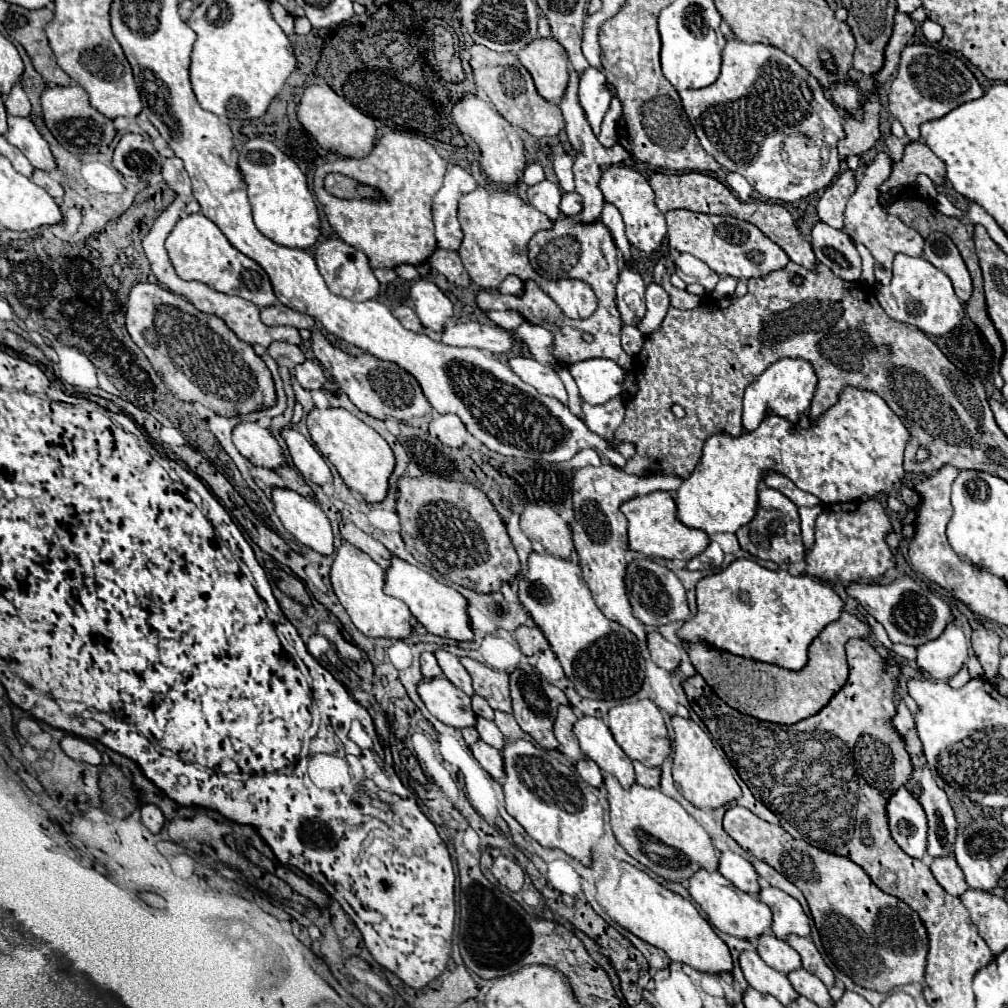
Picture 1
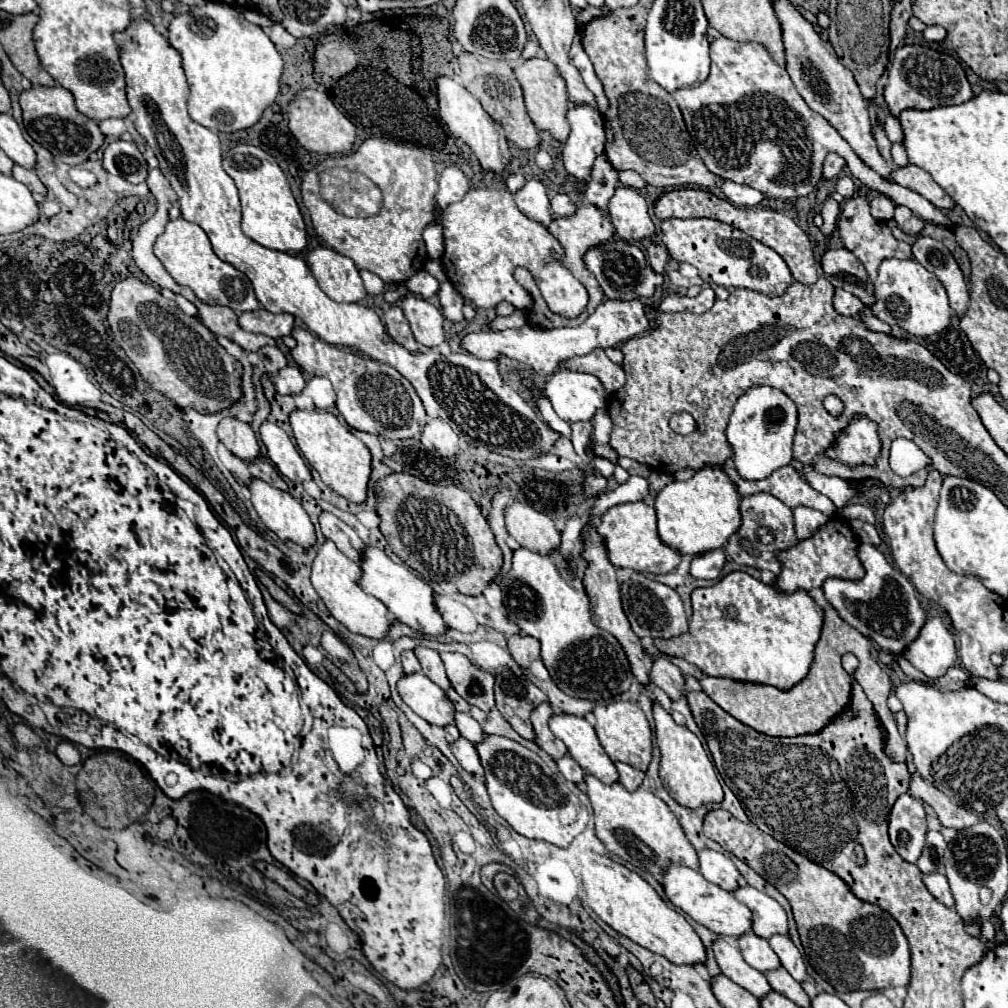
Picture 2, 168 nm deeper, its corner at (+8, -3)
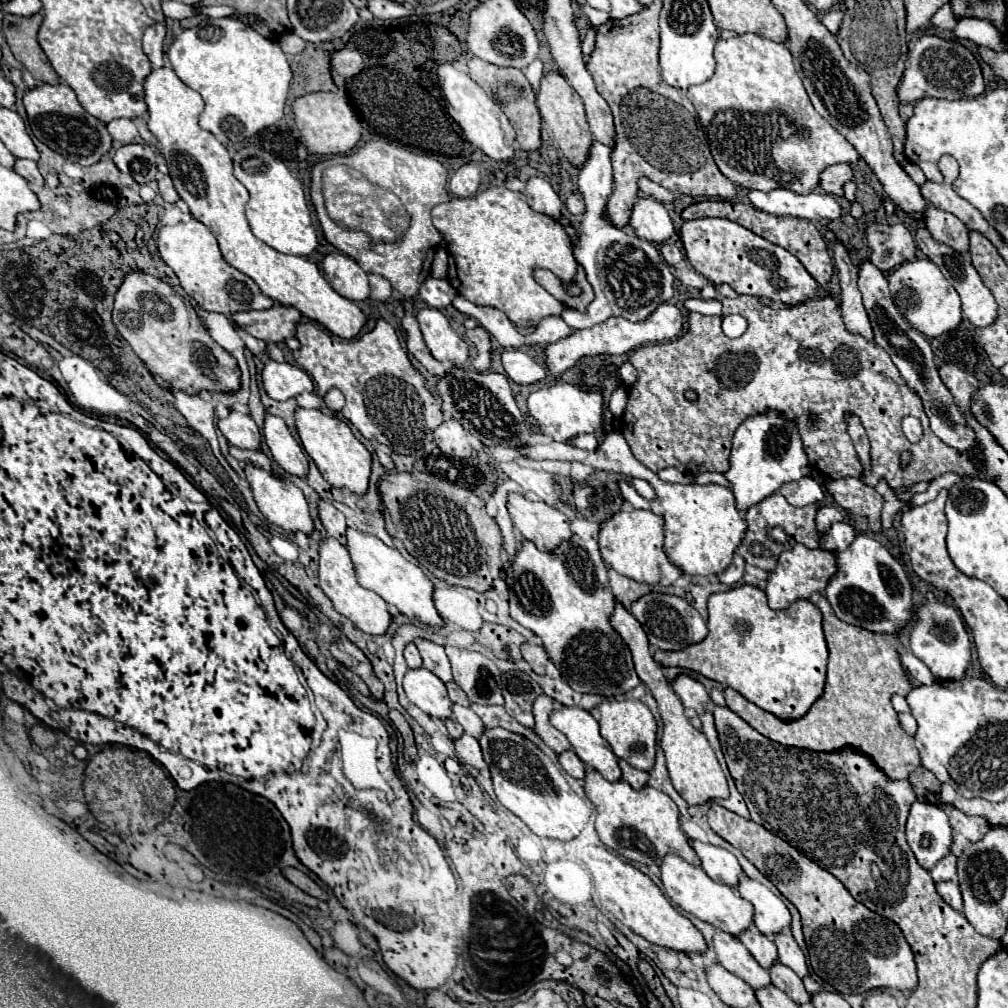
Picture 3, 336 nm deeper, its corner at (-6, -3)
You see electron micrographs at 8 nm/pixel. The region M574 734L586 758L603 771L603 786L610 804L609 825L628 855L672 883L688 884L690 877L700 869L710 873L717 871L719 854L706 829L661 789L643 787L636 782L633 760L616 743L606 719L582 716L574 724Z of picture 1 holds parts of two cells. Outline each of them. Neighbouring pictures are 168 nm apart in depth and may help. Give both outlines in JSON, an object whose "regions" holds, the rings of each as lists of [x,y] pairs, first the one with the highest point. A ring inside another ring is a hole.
{"regions":[[[[582,716],[574,724],[574,734],[586,758],[594,761],[603,774],[616,777],[624,789],[629,790],[634,785],[633,760],[616,743],[606,719]]],[[[608,773],[603,776],[603,786],[610,804],[609,825],[628,855],[672,883],[688,884],[690,877],[700,869],[710,873],[717,871],[719,854],[712,845],[710,835],[678,801],[662,793],[659,788],[643,787],[634,782],[627,790],[622,788],[616,777]]]]}

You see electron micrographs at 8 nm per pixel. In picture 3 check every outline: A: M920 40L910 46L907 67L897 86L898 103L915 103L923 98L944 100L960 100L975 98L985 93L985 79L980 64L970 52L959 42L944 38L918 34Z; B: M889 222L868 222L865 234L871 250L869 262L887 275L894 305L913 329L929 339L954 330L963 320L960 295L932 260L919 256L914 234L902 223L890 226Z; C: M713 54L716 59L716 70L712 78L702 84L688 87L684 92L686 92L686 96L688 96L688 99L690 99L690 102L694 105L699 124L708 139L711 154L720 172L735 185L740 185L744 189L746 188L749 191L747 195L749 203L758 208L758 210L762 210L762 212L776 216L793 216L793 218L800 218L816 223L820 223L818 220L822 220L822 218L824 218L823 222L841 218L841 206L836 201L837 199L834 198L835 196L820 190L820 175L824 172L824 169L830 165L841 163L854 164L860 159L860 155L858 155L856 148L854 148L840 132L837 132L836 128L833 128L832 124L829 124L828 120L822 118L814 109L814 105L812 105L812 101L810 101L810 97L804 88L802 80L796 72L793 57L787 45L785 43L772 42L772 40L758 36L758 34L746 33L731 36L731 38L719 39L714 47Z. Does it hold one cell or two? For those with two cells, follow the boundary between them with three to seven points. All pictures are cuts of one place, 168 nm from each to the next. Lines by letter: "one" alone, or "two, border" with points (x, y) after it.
A: one
B: two, border (918, 257), (900, 263), (886, 274)
C: two, border (819, 189), (806, 194), (785, 187), (770, 191), (753, 188), (749, 191)

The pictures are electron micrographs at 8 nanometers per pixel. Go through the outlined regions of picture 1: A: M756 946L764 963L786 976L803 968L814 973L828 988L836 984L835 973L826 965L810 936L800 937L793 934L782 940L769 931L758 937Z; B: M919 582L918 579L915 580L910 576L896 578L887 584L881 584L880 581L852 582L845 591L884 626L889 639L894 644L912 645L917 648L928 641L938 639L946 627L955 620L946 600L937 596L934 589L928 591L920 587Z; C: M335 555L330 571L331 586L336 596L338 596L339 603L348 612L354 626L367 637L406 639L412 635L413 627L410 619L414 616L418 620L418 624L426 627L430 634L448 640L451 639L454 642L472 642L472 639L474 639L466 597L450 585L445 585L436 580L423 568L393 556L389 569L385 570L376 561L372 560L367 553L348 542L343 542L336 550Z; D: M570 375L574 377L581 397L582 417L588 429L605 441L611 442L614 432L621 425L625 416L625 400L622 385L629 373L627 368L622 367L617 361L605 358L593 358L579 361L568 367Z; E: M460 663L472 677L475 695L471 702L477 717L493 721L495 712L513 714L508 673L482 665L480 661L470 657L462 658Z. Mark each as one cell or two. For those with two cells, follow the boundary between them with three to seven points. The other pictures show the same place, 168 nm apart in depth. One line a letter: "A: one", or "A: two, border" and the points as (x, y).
A: two, border (784, 940), (798, 953), (802, 967)
B: one
C: two, border (386, 570), (383, 590), (387, 594), (399, 598), (413, 615)
D: two, border (622, 396), (612, 396), (599, 404), (592, 404), (583, 399), (581, 400)
E: two, border (475, 694), (479, 694), (495, 711)

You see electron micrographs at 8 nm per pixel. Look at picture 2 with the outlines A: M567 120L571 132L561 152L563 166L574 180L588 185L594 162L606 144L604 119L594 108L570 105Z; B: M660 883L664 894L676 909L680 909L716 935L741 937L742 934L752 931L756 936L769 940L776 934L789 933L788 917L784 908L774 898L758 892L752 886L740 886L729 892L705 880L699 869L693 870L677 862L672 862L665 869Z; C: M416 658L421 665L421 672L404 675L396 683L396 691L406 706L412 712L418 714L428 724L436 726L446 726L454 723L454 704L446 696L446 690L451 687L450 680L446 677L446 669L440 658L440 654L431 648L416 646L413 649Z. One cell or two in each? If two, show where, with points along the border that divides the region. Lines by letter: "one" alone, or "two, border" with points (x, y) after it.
A: one
B: two, border (733, 892), (733, 895), (751, 913), (751, 930)
C: two, border (421, 672), (427, 675), (444, 691)

